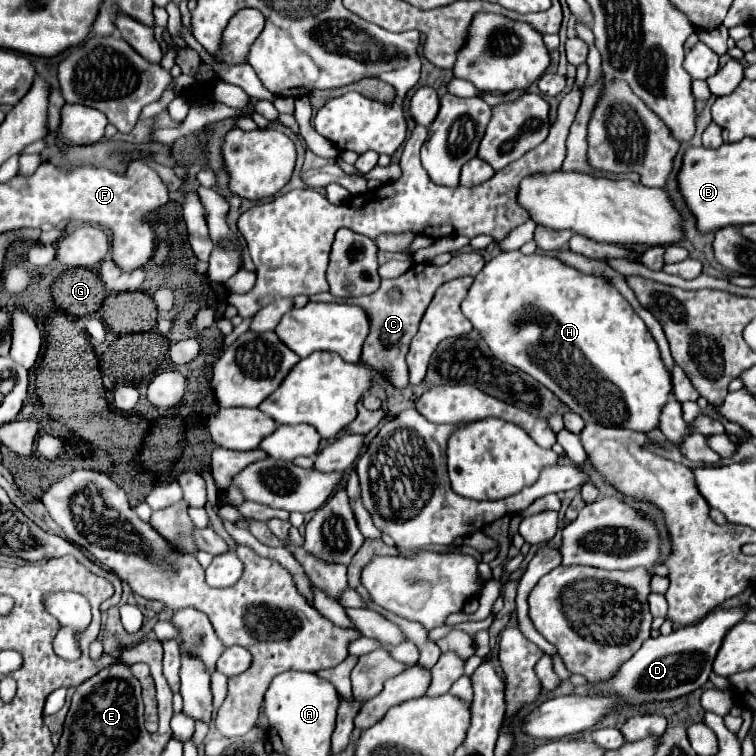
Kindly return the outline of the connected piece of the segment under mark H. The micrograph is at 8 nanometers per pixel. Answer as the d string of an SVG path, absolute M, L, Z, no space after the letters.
M519 250L505 252L505 254L495 256L491 262L487 262L485 268L475 276L475 282L471 284L471 288L467 290L467 296L461 302L461 312L467 316L467 320L473 324L473 328L483 336L483 340L487 342L489 350L493 352L493 356L497 360L511 364L511 366L527 372L529 376L533 376L537 382L545 384L557 398L563 400L563 404L567 404L585 422L593 422L593 424L601 424L601 426L615 426L615 428L629 428L629 430L635 430L635 432L649 432L649 430L657 428L661 408L669 400L671 376L667 374L667 370L661 362L657 342L653 340L645 322L635 314L631 304L607 280L583 274L577 268L567 266L561 260L557 260L555 256L549 256L549 254L529 254L529 256L525 256Z

